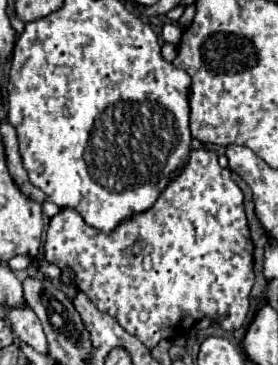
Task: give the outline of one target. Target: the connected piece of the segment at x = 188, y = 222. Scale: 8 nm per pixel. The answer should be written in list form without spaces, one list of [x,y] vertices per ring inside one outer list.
[[[192,148],[184,170],[160,192],[154,206],[120,222],[110,234],[86,226],[76,210],[62,208],[50,220],[44,246],[46,260],[62,270],[70,268],[76,286],[90,302],[100,312],[110,314],[146,348],[154,348],[164,338],[176,340],[184,336],[202,318],[218,322],[228,332],[238,330],[248,314],[248,294],[254,284],[252,252],[242,190],[232,180],[230,170],[220,168],[216,152],[206,148]]]

